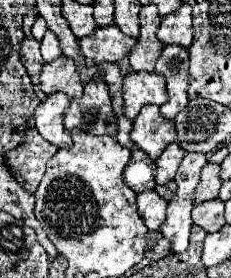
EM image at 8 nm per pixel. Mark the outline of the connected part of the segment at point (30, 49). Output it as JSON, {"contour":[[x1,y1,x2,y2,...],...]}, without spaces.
{"contour":[[25,37,21,41,21,61,25,63,25,67,27,67,29,75,31,75,31,83,33,83,33,89,35,89,37,97,43,101,45,95,39,89,39,77,41,77,41,69,43,69,43,59,41,59,41,53,39,53,39,43,33,37]]}

